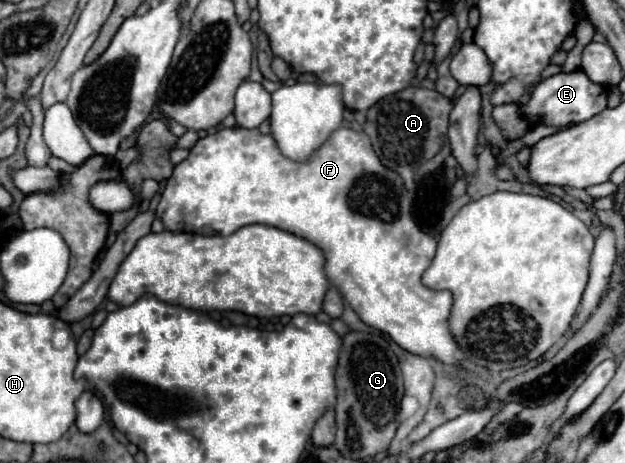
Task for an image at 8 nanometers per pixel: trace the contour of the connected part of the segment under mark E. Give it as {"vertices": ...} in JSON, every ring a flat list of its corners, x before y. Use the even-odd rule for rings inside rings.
{"vertices":[[582,70,570,72,570,74,554,74,546,80,542,80,534,92,532,98,526,106,520,108,522,116,542,116,542,122,548,126,566,126,570,122,586,122,590,116,602,112,606,108,606,98,608,98,608,88,602,84,592,82]]}

